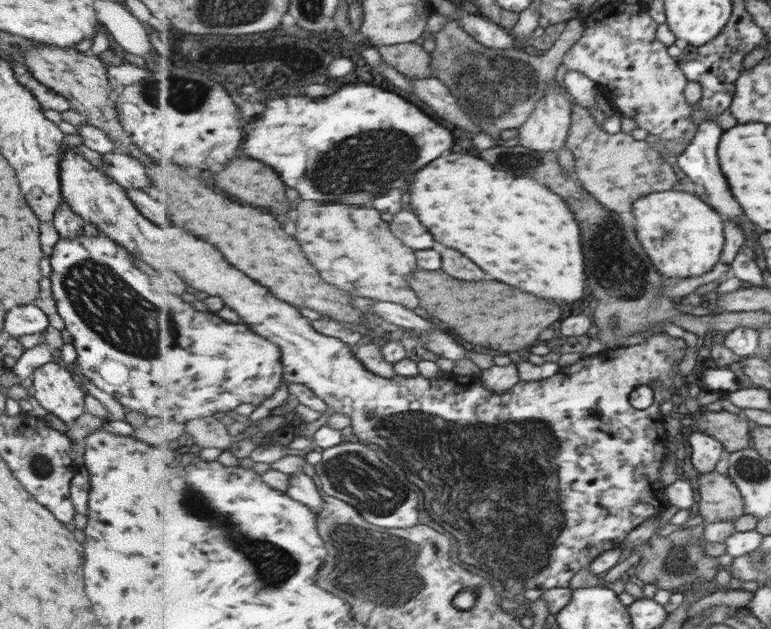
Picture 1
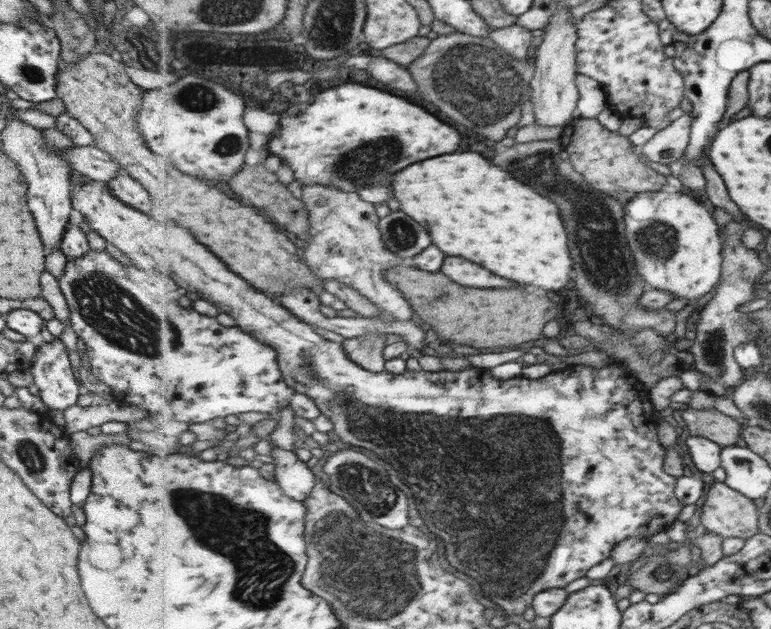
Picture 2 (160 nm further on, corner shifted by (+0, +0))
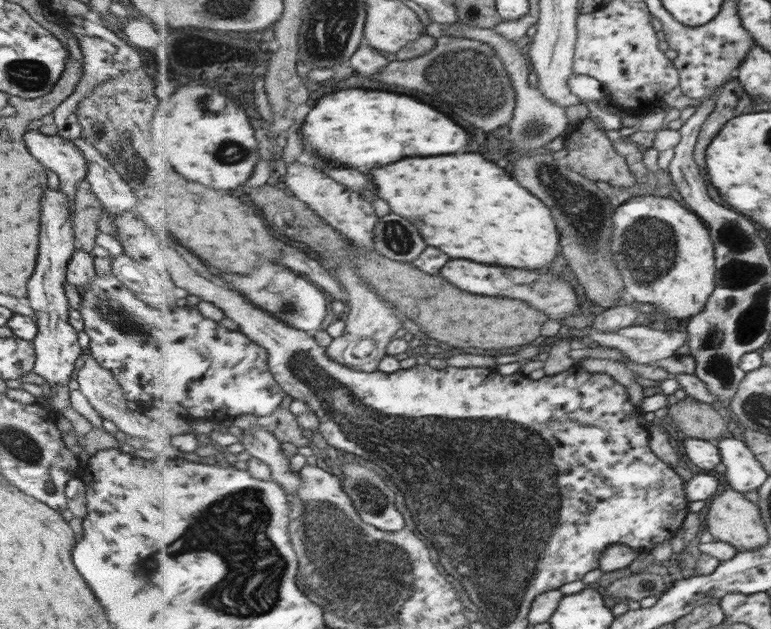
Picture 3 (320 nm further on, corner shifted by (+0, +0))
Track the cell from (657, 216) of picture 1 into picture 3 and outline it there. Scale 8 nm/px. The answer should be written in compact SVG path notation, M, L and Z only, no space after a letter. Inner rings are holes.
M634 194L633 200L616 206L613 217L612 252L622 274L628 299L655 305L658 313L669 319L691 318L703 313L718 283L714 239L705 222L692 209L681 206L671 197Z

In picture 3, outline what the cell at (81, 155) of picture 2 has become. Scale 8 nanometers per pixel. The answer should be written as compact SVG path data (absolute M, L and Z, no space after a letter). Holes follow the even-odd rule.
M37 129L26 130L22 141L35 160L57 175L58 189L66 196L66 203L71 204L73 215L76 182L83 180L86 173L83 155L71 141L57 135L43 135Z

